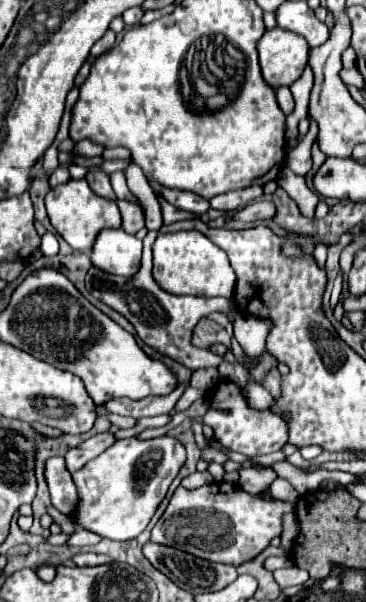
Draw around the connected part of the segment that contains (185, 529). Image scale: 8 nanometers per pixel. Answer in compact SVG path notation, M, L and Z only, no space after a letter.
M212 482L196 490L178 486L162 514L152 528L150 542L172 546L204 560L240 566L256 558L274 536L282 532L282 516L292 510L288 502L266 502L260 496L246 494L240 486L228 482Z

